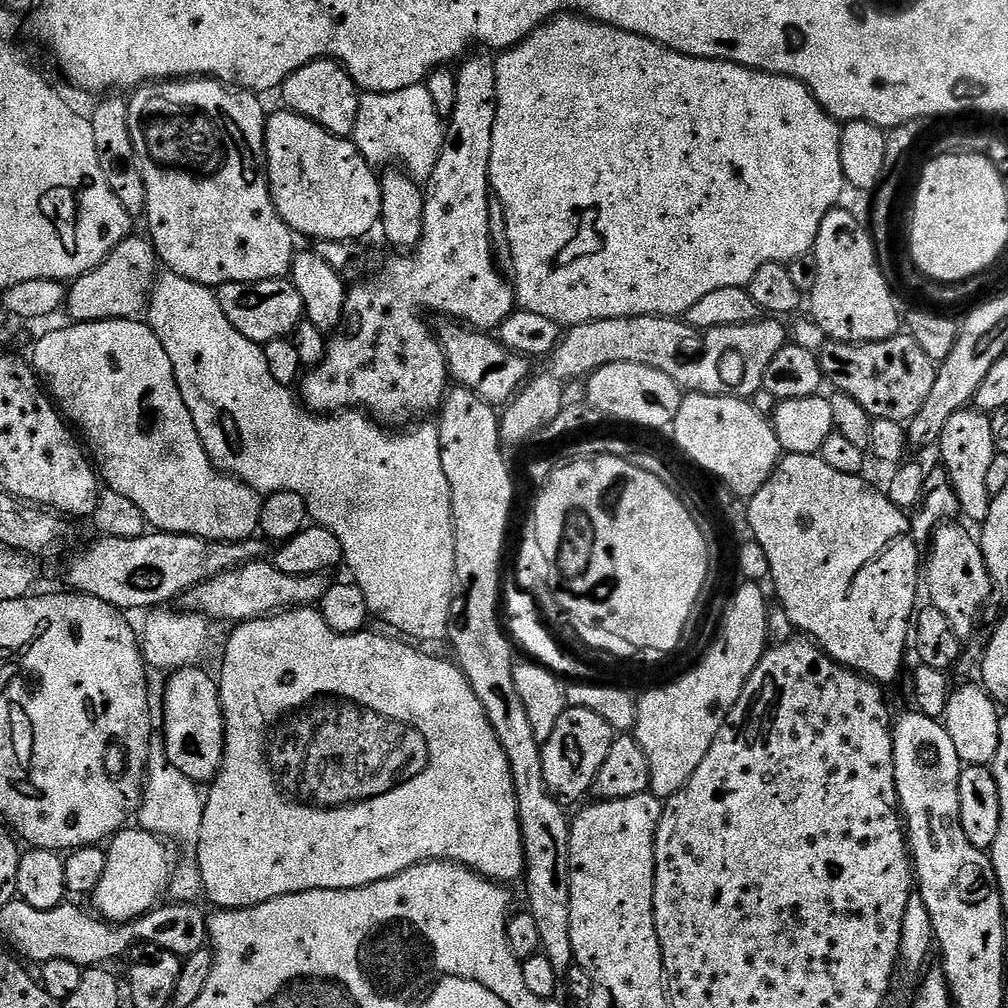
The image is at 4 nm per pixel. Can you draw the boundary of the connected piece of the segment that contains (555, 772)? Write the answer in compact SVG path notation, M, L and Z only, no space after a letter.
M565 708L562 718L558 718L558 726L554 726L554 734L542 745L542 774L546 774L549 792L564 802L587 797L598 770L602 770L602 762L606 762L613 739L611 726L598 718L594 710Z

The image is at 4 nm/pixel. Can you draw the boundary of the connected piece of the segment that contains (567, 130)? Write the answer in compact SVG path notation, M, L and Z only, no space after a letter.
M561 14L549 20L547 24L541 24L522 43L501 51L495 57L495 61L498 90L496 91L494 134L490 146L488 183L491 191L501 200L505 210L506 229L510 240L510 251L513 254L512 272L514 277L516 276L514 291L517 305L530 314L542 314L542 318L550 318L550 322L555 324L575 326L599 320L609 320L610 318L630 318L631 316L680 318L688 313L690 306L694 306L694 302L698 302L698 298L706 298L706 294L711 294L713 290L726 290L726 286L747 288L754 278L754 274L758 274L758 270L762 270L762 266L787 264L794 258L809 255L816 247L818 226L822 226L829 210L841 203L840 195L846 192L844 171L840 161L841 125L833 116L828 115L828 111L816 101L812 91L800 80L795 80L789 76L776 76L772 72L759 72L753 68L744 68L740 64L731 64L725 60L703 60L697 56L684 56L681 52L663 48L660 44L647 40L645 36L616 28L613 24L597 24L596 21L589 20L579 14Z

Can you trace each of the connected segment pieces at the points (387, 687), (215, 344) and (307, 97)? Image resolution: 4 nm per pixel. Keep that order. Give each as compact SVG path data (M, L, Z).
M315 607L311 608L289 608L286 612L278 612L274 616L266 616L262 620L245 620L237 623L224 648L224 665L218 672L218 683L220 686L220 701L222 702L222 714L224 715L224 757L222 766L218 770L215 780L212 781L206 792L204 802L204 817L200 827L200 835L195 841L196 853L194 859L200 868L200 882L208 900L220 910L230 908L253 908L259 904L265 904L275 900L277 896L294 894L295 892L309 892L319 888L361 888L367 884L373 884L379 880L385 880L413 868L416 864L423 864L425 860L451 860L471 868L478 876L486 880L497 882L508 882L504 880L519 881L524 874L524 839L520 833L520 819L518 818L518 798L514 794L514 778L510 774L510 762L506 762L506 750L502 750L502 742L498 742L498 734L494 734L494 726L490 726L490 718L486 718L486 710L482 702L478 702L478 694L470 686L466 674L459 664L451 659L439 660L436 656L427 656L419 652L411 643L400 638L388 636L375 636L372 630L355 632L347 636L338 634L326 626L326 618Z
M172 276L171 279L168 279L169 281L163 280L159 281L158 292L164 296L156 294L149 299L146 309L146 323L154 330L158 342L162 342L162 350L166 350L166 354L170 354L170 366L174 366L174 378L178 382L182 402L186 402L186 410L190 410L190 418L194 418L194 430L198 430L198 438L202 438L202 446L212 460L212 465L219 472L224 472L227 476L232 476L234 479L242 481L246 486L250 486L255 492L298 494L298 498L302 498L302 502L306 502L309 517L319 527L330 530L330 534L334 534L334 538L338 538L344 551L343 563L348 564L348 572L352 575L349 577L358 586L358 590L362 590L369 613L375 619L377 616L382 623L389 624L393 628L391 631L401 637L411 638L413 641L440 639L443 641L448 634L452 598L456 595L456 531L452 521L450 482L446 482L446 470L442 470L439 427L435 423L420 422L407 430L388 431L377 424L371 416L360 410L345 410L332 415L309 412L289 385L279 384L270 375L270 366L266 366L266 354L263 347L255 344L250 338L246 338L246 334L238 334L238 330L234 330L234 326L230 326L230 318L226 318L226 314L222 314L222 306L218 302L216 292L209 285L199 284L181 276Z
M315 60L290 74L282 85L287 111L310 118L330 134L351 137L356 129L361 93L348 71L334 60Z

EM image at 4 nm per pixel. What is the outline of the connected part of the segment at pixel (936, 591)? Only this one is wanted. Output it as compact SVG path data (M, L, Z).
M945 522L932 536L932 553L926 556L926 592L928 588L931 607L946 614L950 626L954 626L954 634L968 638L976 624L976 615L994 591L994 585L983 564L979 539L975 535L972 537L963 526L960 522Z

